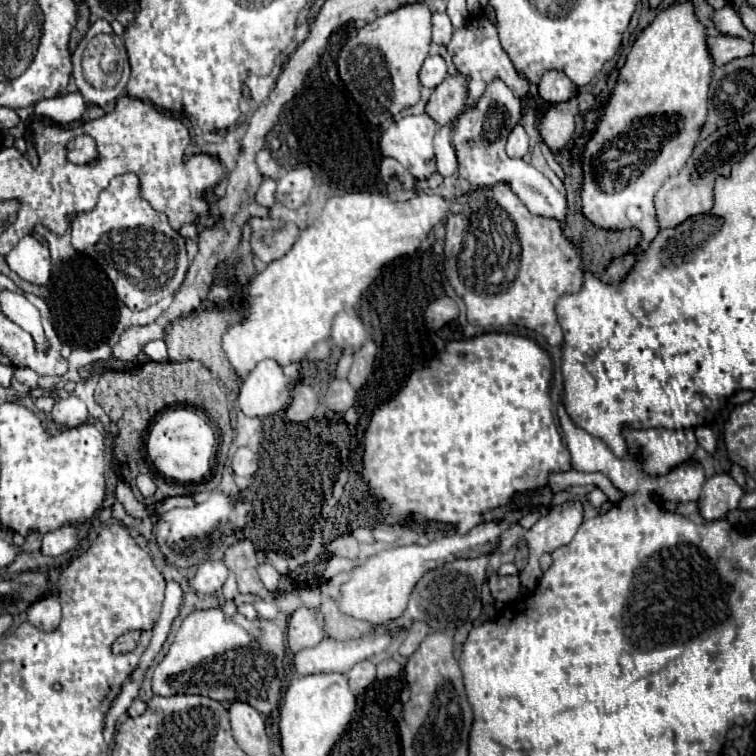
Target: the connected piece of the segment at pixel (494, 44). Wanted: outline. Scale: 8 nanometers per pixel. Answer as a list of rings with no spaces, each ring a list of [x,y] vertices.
[[[487,18],[469,20],[469,24],[465,28],[455,30],[453,40],[447,46],[447,52],[451,54],[457,70],[465,72],[469,76],[469,96],[465,100],[465,106],[473,106],[477,102],[477,96],[481,96],[481,92],[485,92],[485,84],[489,84],[489,80],[495,80],[495,78],[505,80],[505,84],[509,84],[509,88],[513,88],[515,96],[519,96],[519,98],[523,98],[529,92],[529,84],[517,76],[513,62],[509,60],[507,52],[499,44],[495,26]]]

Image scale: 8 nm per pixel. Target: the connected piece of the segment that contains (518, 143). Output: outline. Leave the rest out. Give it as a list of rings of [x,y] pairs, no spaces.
[[[517,124],[507,140],[507,156],[509,158],[523,158],[527,154],[527,150],[529,150],[529,136],[525,134],[523,126]]]

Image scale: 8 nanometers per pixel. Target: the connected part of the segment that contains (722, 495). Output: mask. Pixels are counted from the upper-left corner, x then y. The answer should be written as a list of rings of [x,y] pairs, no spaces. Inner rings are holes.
[[[715,474],[703,486],[703,492],[697,500],[699,514],[705,520],[719,520],[725,514],[739,506],[743,498],[743,488],[729,474]]]

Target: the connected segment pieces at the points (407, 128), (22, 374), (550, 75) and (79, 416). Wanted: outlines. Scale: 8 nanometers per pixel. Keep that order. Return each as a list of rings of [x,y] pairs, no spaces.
[[[403,116],[387,128],[379,146],[385,156],[397,158],[415,180],[427,180],[437,172],[433,138],[435,120],[431,116]]]
[[[17,368],[15,370],[15,380],[27,388],[37,388],[39,376],[31,368]]]
[[[545,72],[539,80],[539,96],[545,102],[565,102],[569,100],[573,82],[563,72]]]
[[[69,394],[65,398],[61,398],[53,410],[51,410],[51,418],[61,424],[61,426],[67,426],[67,428],[79,428],[87,422],[87,408],[85,404],[75,396],[75,394]]]

